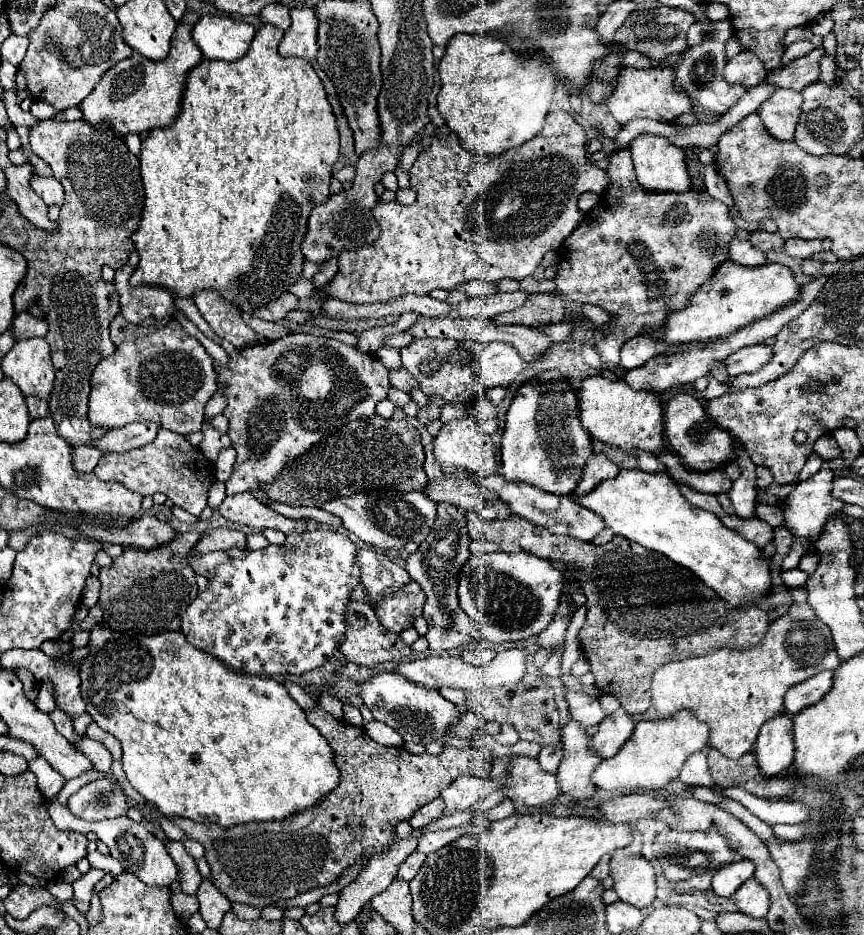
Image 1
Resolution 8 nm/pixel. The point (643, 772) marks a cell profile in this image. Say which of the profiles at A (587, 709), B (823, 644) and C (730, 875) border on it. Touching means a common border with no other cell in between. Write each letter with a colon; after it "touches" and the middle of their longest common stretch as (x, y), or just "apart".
A: apart
B: touches (680, 710)
C: apart

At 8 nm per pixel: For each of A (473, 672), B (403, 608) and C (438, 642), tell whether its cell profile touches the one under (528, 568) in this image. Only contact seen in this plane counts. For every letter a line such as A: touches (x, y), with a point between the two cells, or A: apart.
A: touches (510, 641)
B: apart
C: touches (458, 602)

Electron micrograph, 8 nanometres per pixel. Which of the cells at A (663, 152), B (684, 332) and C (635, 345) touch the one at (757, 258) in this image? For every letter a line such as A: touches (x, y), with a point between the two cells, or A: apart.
A: apart
B: touches (746, 265)
C: apart

